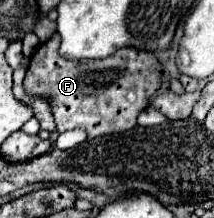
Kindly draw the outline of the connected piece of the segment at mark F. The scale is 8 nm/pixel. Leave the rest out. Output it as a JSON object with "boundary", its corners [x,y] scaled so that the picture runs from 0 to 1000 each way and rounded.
{"boundary":[[[266,151],[154,243],[107,399],[136,436],[182,440],[238,482],[266,601],[285,610],[369,583],[416,610],[416,638],[435,638],[453,619],[621,592],[640,528],[696,472],[687,427],[706,454],[752,399],[762,307],[743,271],[706,234],[565,216],[500,271],[322,280],[276,252],[276,197],[257,179],[276,179]]]}

